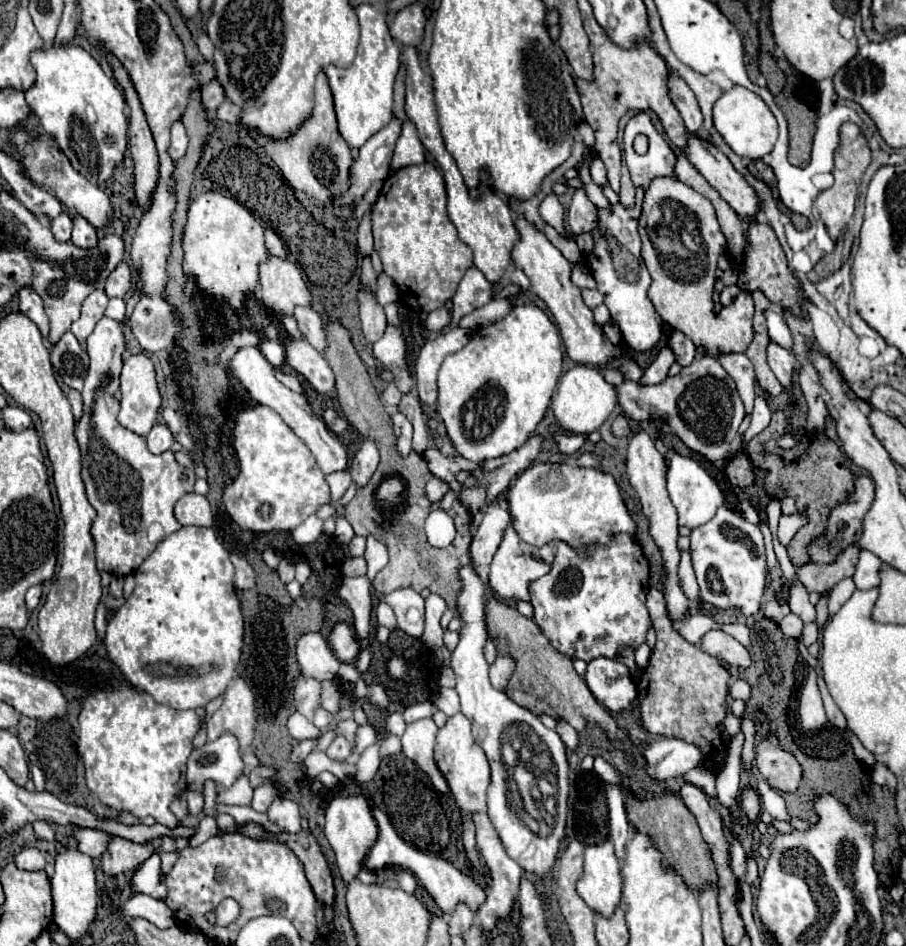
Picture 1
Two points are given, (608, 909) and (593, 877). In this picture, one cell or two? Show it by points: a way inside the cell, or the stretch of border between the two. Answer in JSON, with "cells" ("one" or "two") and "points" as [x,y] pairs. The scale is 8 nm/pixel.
{"cells":"one","points":[[595,894]]}

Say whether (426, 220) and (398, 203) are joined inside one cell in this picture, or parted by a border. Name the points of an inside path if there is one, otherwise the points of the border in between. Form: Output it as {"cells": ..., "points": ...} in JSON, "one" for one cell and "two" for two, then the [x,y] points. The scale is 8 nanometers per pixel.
{"cells":"one","points":[[411,210]]}

